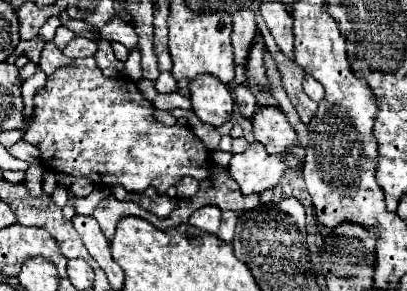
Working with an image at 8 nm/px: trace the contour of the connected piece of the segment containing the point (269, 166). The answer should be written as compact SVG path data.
M257 141L229 161L229 173L239 183L243 195L273 189L287 169L285 155L269 155Z

